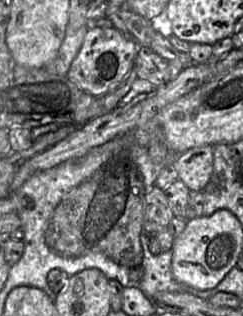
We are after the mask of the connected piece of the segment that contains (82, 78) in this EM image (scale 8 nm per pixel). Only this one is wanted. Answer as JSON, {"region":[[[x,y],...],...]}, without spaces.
{"region":[[[94,26],[84,37],[67,77],[79,88],[96,97],[116,89],[135,63],[138,46],[115,27]]]}

